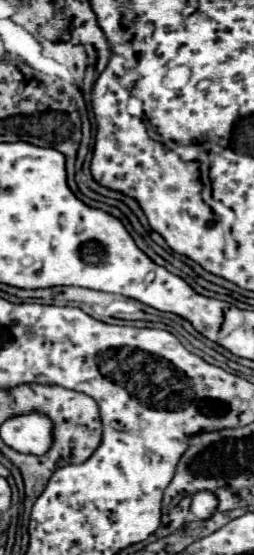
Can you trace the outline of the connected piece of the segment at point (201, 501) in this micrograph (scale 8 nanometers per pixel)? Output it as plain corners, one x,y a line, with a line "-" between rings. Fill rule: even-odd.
202,490
202,492
198,492
198,494
192,498
192,512
194,512
198,518
206,520
206,518
210,518
212,512
216,510
216,504
218,504
216,496
214,496
212,492
208,492
208,490

